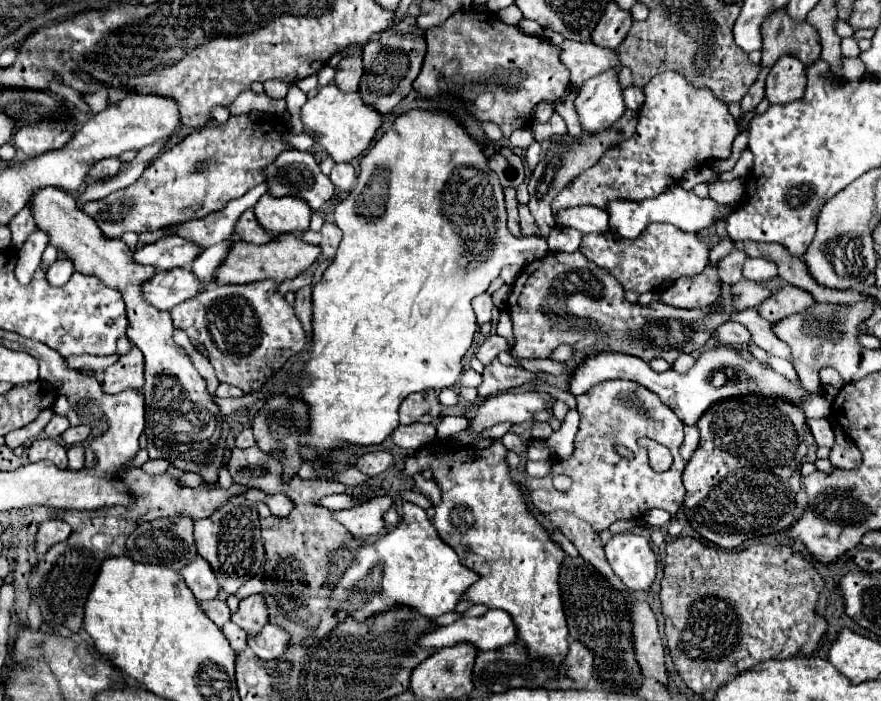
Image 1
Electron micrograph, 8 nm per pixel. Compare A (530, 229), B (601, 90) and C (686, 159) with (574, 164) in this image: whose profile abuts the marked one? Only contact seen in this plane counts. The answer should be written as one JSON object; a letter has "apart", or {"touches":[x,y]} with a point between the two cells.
{"A":{"touches":[533,218]},"B":{"touches":[601,131]},"C":{"touches":[587,169]}}

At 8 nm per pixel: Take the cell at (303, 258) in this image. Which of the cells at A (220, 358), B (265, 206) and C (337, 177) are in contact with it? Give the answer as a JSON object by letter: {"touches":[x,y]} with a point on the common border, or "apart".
{"A":{"touches":[245,283]},"B":{"touches":[287,233]},"C":"apart"}

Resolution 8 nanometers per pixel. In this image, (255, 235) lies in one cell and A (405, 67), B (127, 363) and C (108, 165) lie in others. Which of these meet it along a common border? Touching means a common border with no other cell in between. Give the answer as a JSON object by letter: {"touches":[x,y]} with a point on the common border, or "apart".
{"A":"apart","B":"apart","C":"apart"}

